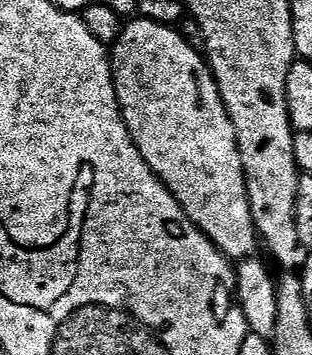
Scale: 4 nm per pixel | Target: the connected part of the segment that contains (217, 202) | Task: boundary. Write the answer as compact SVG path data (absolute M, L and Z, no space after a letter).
M141 16L135 17L133 20L127 21L122 28L122 34L118 37L118 41L112 47L112 65L114 67L114 87L116 88L116 96L120 104L120 112L122 119L126 125L126 133L134 142L135 151L141 156L144 162L150 166L150 172L153 177L157 178L161 185L167 186L172 192L172 196L180 204L183 215L192 220L192 224L196 224L196 228L200 228L200 232L204 232L204 236L208 240L212 240L212 244L220 253L229 258L236 266L237 287L236 287L236 305L242 310L244 320L249 326L249 333L259 334L260 336L273 339L276 332L276 304L278 303L278 287L275 279L270 279L270 274L266 271L266 266L258 258L250 258L257 250L260 250L260 239L258 231L254 228L254 217L250 211L250 201L248 200L248 192L246 191L246 173L244 172L244 164L242 163L242 153L238 147L236 140L236 128L232 124L232 120L226 111L224 100L218 91L218 82L214 78L214 74L210 71L207 59L194 51L194 46L186 38L181 38L179 32L172 26L161 26L158 22L154 22L150 18Z

